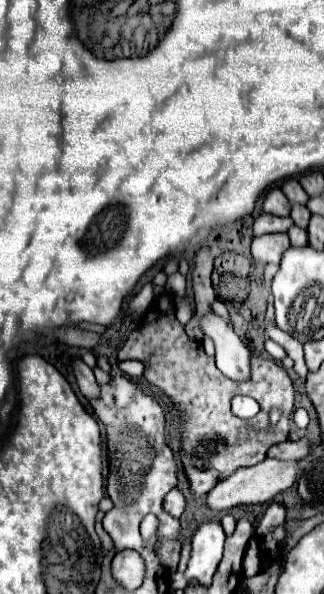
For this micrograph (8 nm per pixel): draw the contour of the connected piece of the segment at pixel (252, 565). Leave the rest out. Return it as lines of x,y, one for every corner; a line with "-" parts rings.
252,538
248,544
248,550
244,554
244,574
254,576
258,572
258,538

